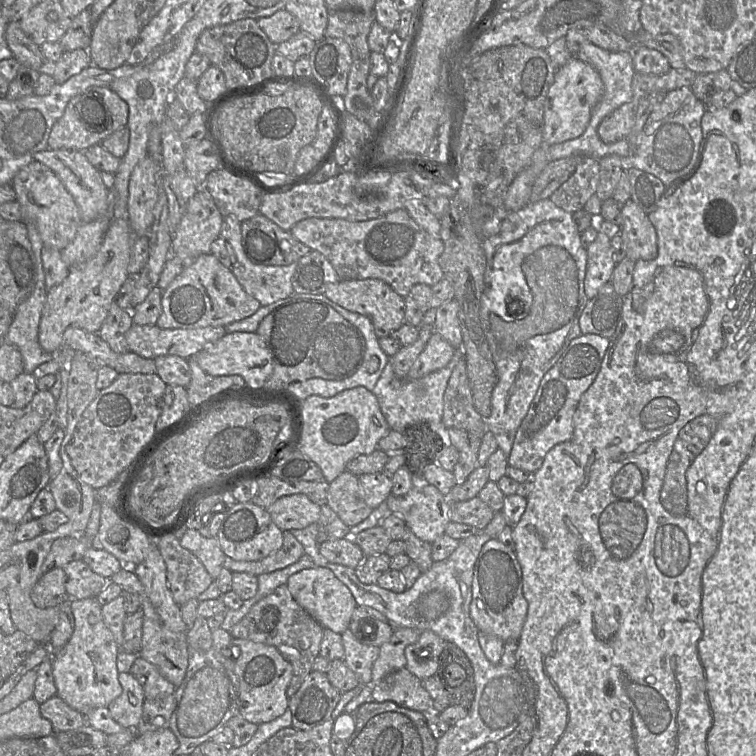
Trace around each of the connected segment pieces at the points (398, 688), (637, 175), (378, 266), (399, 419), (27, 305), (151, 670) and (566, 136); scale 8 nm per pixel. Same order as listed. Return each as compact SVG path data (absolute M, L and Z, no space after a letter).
M406 667L388 674L371 687L371 700L393 702L421 713L433 713L433 702L422 685L422 680Z
M628 168L630 181L630 199L648 215L652 213L666 190L663 182L648 172L637 168Z
M404 208L361 222L307 218L295 224L290 233L311 250L321 253L331 263L339 280L379 279L401 297L406 297L414 285L432 287L444 278L438 263L444 251L443 241L426 232Z
M456 349L452 359L444 368L414 380L399 378L394 373L389 359L372 393L377 398L390 430L403 432L408 423L426 420L431 428L439 434L439 424L442 424L444 393L454 367L462 359L463 349Z
M34 222L24 223L27 226L28 237L36 260L37 282L33 293L25 301L23 301L14 312L13 321L8 329L7 334L4 336L3 341L16 346L20 351L23 359L23 372L33 373L37 366L44 362L50 361L54 355L44 351L38 342L40 318L48 292L45 286L45 275L41 259L42 249L44 246Z
M141 656L134 660L130 673L143 685L146 699L165 697L175 692L176 687L161 675L155 665Z
M576 55L557 68L554 83L549 88L545 101L542 146L563 143L581 136L603 92L604 85L597 70Z

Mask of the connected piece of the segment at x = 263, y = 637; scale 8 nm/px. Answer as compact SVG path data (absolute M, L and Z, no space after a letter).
M287 585L277 587L271 594L255 603L249 612L229 631L232 638L246 639L275 646L292 666L292 678L287 688L290 699L312 670L319 655L324 628L293 599Z

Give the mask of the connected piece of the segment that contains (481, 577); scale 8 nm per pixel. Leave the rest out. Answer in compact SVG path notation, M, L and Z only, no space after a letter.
M491 538L483 545L474 566L470 616L480 632L508 642L518 641L526 614L527 602L522 593L522 574L515 551L504 546L497 538Z

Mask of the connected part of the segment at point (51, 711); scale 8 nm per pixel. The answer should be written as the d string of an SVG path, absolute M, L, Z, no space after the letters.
M55 695L40 704L41 715L53 725L53 733L78 729L87 723L86 716Z

